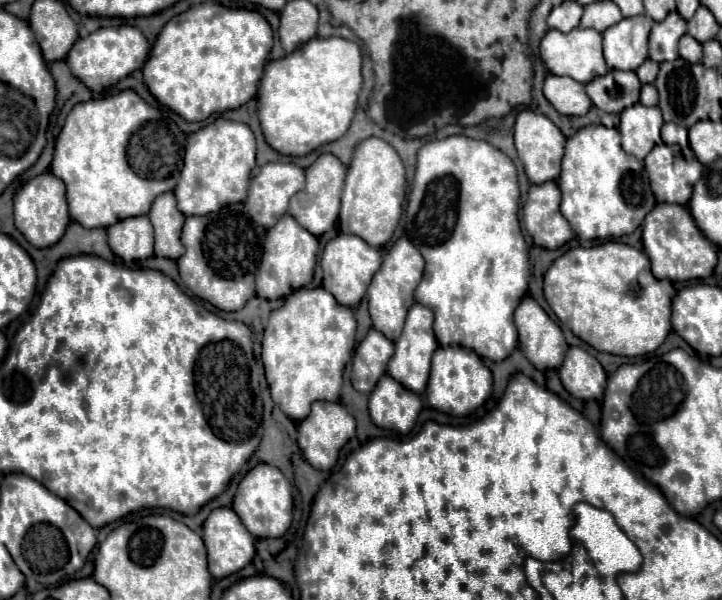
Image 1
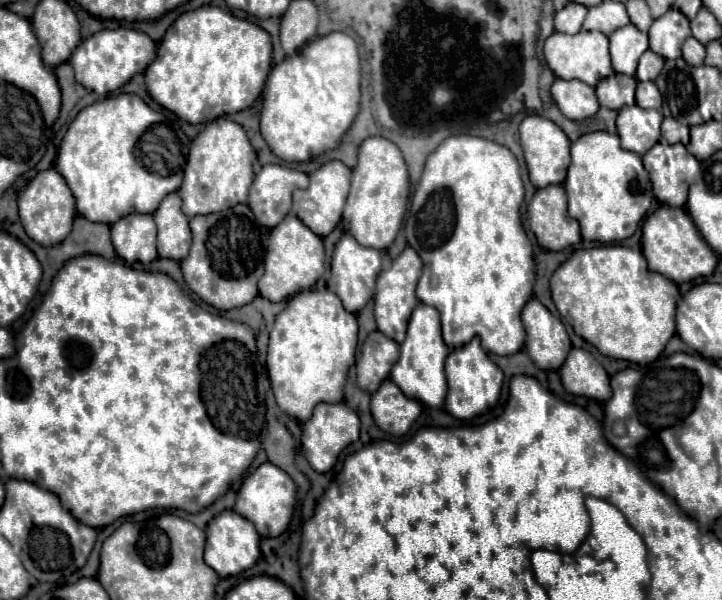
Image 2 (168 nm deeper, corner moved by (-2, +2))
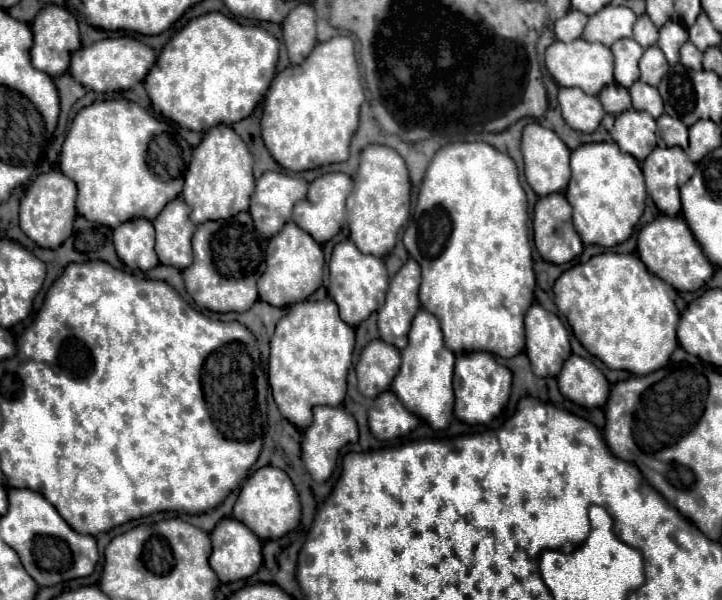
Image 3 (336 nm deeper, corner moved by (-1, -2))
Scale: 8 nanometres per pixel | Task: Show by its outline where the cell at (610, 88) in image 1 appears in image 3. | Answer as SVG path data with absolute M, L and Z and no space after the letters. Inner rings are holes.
M613 82L609 84L607 88L603 88L599 92L599 102L603 104L603 110L607 114L613 114L617 116L619 112L625 112L627 108L631 108L631 96L629 96L629 90L623 88L621 84Z

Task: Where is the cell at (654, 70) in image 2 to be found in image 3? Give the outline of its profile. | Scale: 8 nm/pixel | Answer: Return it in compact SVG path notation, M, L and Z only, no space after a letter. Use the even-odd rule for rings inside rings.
M649 46L639 62L639 70L641 70L641 80L645 84L651 86L659 86L659 80L665 76L665 72L669 70L669 64L663 56L663 52L659 52L657 46Z

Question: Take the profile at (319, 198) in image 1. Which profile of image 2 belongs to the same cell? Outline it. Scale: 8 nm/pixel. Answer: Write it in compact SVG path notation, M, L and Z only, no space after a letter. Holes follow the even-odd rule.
M338 160L328 162L328 164L320 166L314 174L310 174L310 186L306 190L294 192L292 214L300 216L300 220L304 224L308 224L308 228L312 228L312 232L316 232L320 238L324 238L340 222L348 190L350 190L350 168Z

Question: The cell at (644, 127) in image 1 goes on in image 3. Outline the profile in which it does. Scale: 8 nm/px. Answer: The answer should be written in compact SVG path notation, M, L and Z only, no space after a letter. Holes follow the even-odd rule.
M639 110L621 112L619 116L615 116L611 138L623 152L635 156L637 160L645 160L657 146L655 120L647 112Z

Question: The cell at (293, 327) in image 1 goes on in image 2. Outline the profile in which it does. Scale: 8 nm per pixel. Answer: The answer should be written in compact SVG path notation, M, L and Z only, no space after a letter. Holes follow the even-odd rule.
M306 290L298 292L288 300L286 310L282 310L276 316L274 328L270 332L270 344L268 344L268 374L270 384L278 402L278 408L296 418L298 422L306 422L312 416L312 408L318 402L342 402L342 390L346 382L348 368L354 364L358 344L358 324L356 316L346 312L340 298L330 290Z

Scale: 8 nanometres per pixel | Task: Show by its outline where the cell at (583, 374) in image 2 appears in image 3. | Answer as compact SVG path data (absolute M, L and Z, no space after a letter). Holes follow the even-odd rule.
M571 354L557 376L559 390L571 402L585 408L601 408L607 402L609 382L593 362Z

